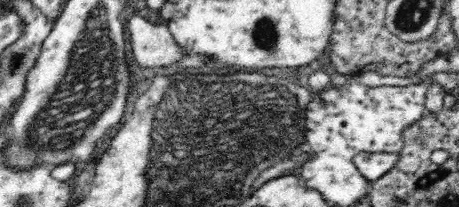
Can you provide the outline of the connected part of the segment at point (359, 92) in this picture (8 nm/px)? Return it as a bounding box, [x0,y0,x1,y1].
[305,74,438,159]

